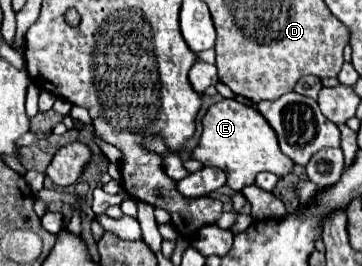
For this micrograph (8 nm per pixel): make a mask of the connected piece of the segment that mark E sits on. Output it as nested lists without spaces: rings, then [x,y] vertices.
[[[220,100],[212,104],[204,116],[204,132],[200,138],[200,144],[192,152],[194,160],[200,160],[204,166],[216,166],[226,172],[228,186],[236,192],[240,192],[244,186],[254,184],[254,178],[258,172],[272,172],[276,176],[286,176],[292,172],[294,162],[282,154],[276,132],[264,116],[238,100]]]

